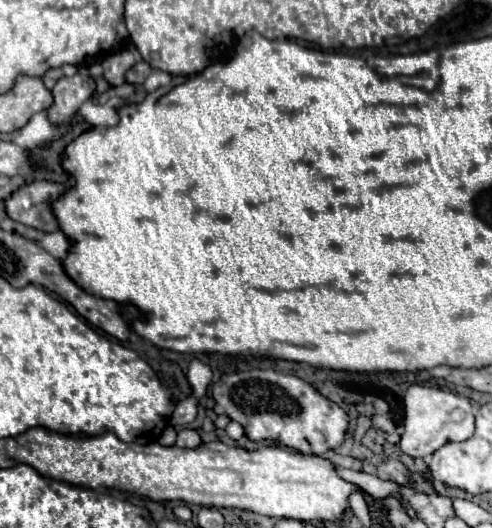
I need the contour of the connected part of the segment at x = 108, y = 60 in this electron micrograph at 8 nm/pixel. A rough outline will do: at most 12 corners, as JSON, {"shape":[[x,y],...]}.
{"shape":[[129,49],[102,59],[104,77],[112,87],[124,83],[124,73],[141,60]]}

